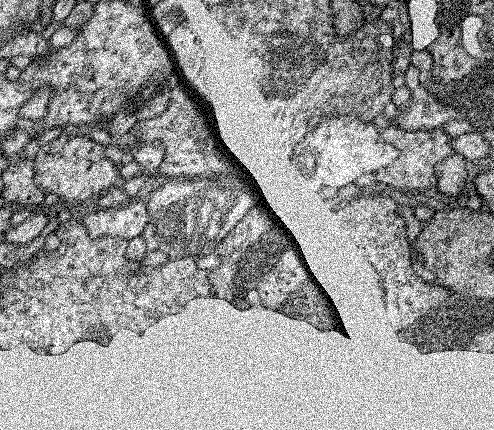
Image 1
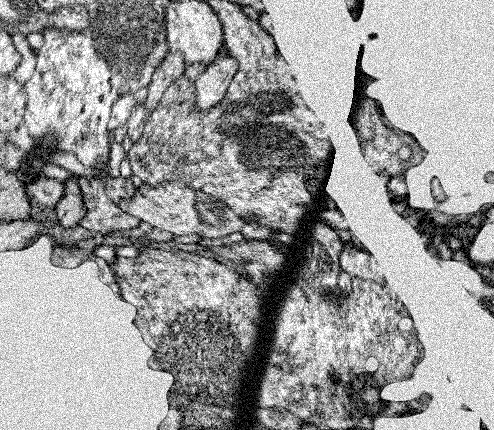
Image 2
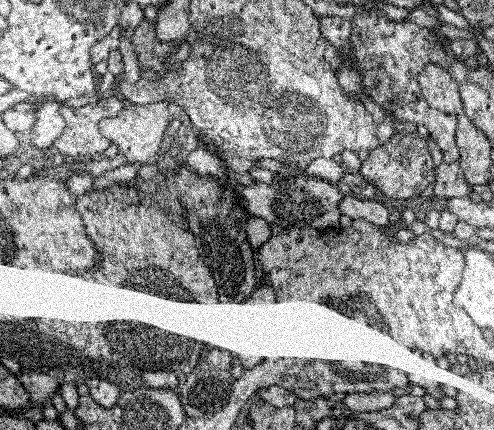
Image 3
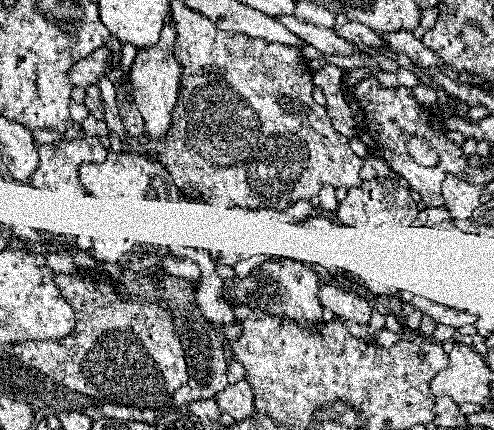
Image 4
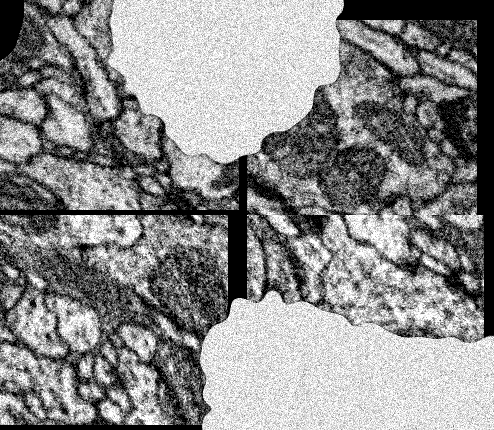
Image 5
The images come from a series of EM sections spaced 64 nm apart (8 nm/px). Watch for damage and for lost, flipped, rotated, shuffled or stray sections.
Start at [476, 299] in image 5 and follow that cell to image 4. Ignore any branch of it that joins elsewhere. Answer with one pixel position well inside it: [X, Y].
[321, 402]

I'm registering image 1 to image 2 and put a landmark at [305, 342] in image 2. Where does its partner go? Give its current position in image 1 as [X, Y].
[169, 302]

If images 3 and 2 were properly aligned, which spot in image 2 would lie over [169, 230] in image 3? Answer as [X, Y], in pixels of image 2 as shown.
[226, 280]

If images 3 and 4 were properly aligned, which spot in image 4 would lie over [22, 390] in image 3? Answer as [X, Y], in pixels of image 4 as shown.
[0, 420]

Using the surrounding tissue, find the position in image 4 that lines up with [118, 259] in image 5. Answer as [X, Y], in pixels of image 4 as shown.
[50, 350]

